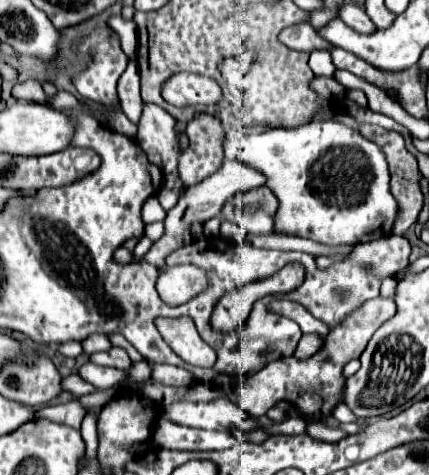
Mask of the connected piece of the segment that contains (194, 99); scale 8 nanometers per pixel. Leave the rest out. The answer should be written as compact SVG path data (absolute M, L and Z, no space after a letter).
M179 71L163 83L163 99L175 107L215 105L223 97L219 83L207 75Z

